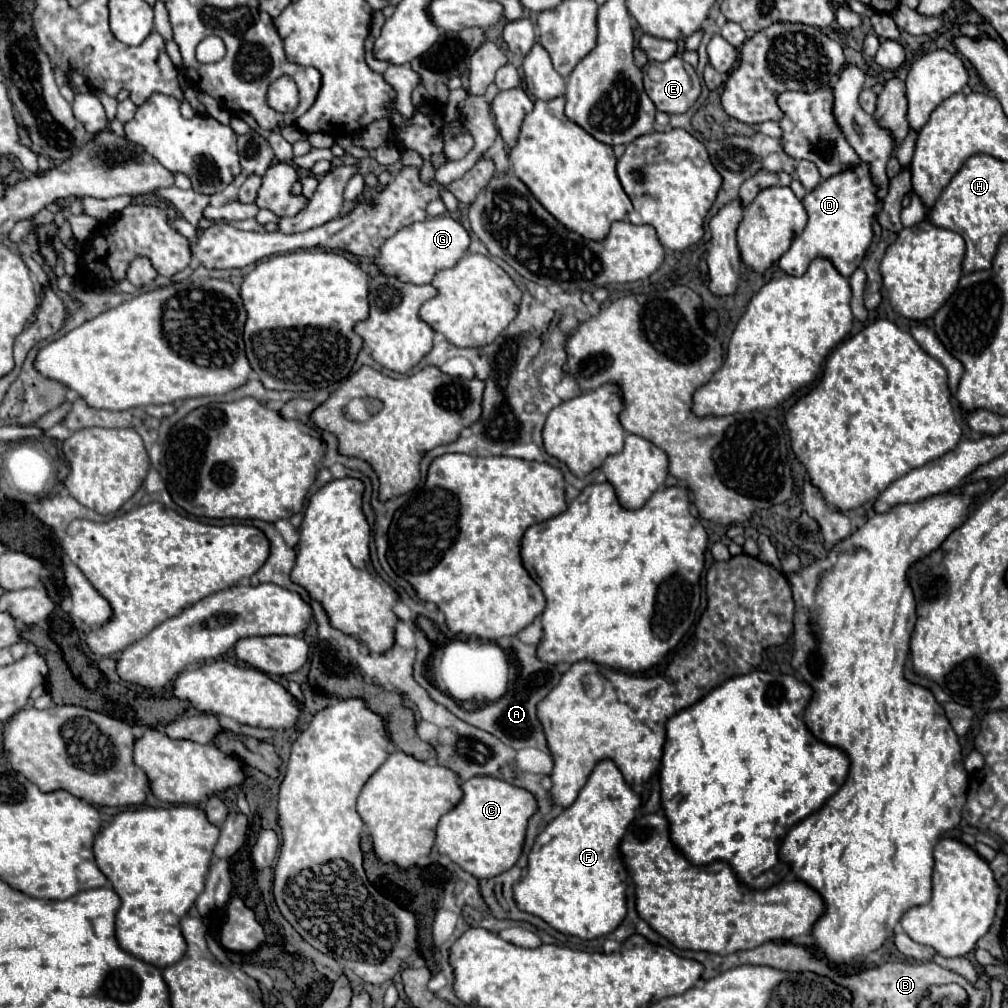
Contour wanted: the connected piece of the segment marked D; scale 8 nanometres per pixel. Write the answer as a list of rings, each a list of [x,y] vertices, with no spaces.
[[[861,162],[823,180],[815,190],[805,194],[803,206],[809,214],[809,222],[793,240],[791,248],[781,256],[779,268],[785,274],[801,276],[807,272],[811,260],[821,256],[829,258],[833,266],[849,278],[861,266],[863,256],[873,242],[873,222],[883,208],[883,200],[877,196],[877,186],[871,176],[871,166]]]

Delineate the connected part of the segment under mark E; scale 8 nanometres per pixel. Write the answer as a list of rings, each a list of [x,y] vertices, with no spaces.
[[[679,56],[667,62],[647,62],[647,66],[643,66],[643,82],[655,108],[667,114],[687,112],[701,94],[695,68]]]

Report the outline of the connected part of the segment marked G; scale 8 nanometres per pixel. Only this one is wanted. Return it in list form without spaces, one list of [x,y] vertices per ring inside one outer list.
[[[451,216],[427,218],[423,222],[415,222],[407,228],[401,228],[395,236],[391,236],[379,250],[375,264],[381,268],[383,274],[393,274],[399,280],[407,280],[411,284],[427,284],[439,270],[457,266],[457,262],[465,256],[469,244],[471,236],[459,220]]]

